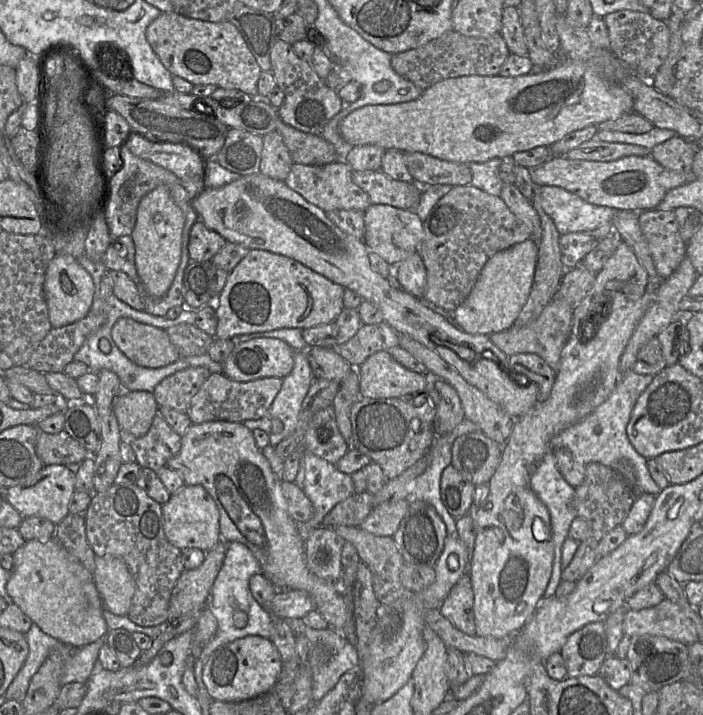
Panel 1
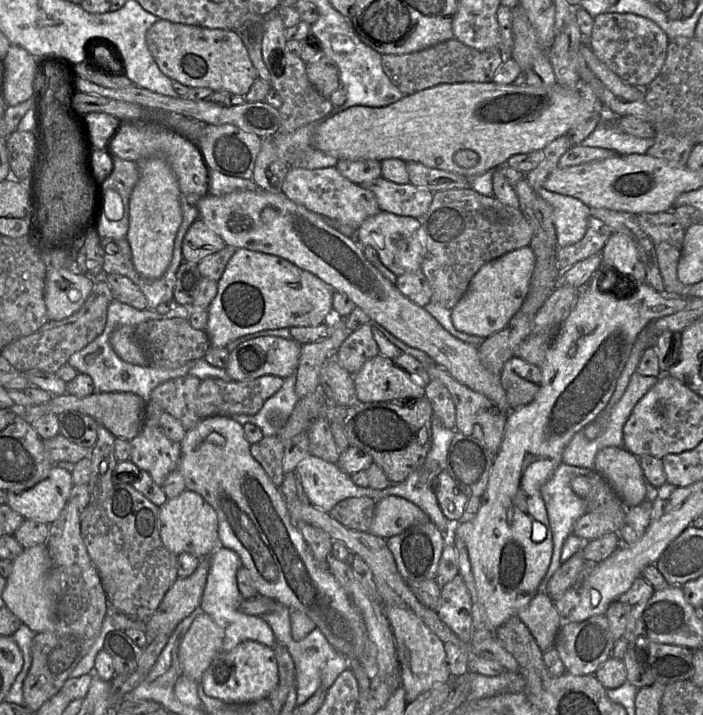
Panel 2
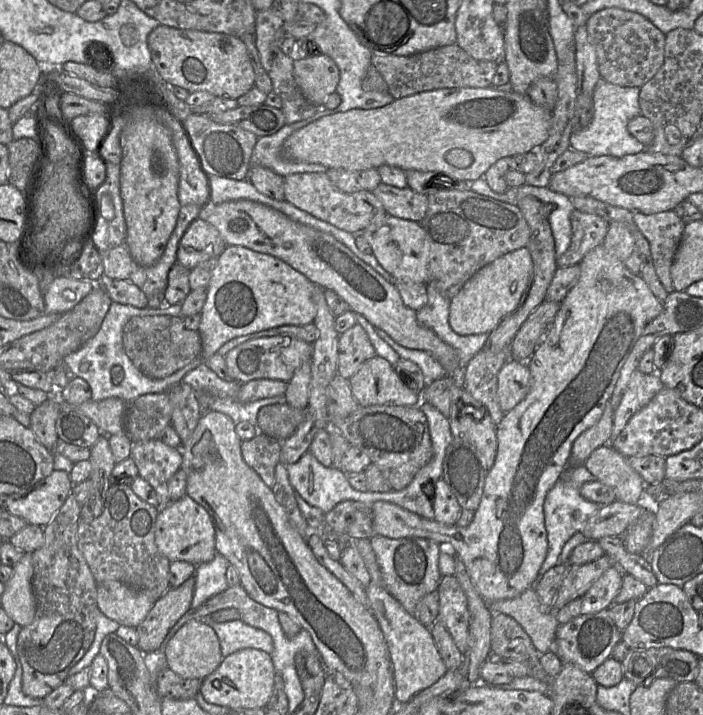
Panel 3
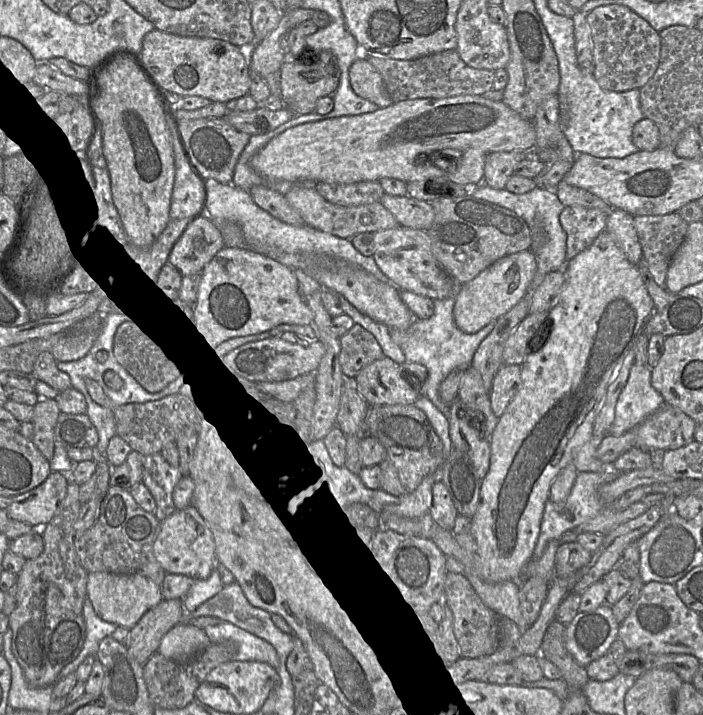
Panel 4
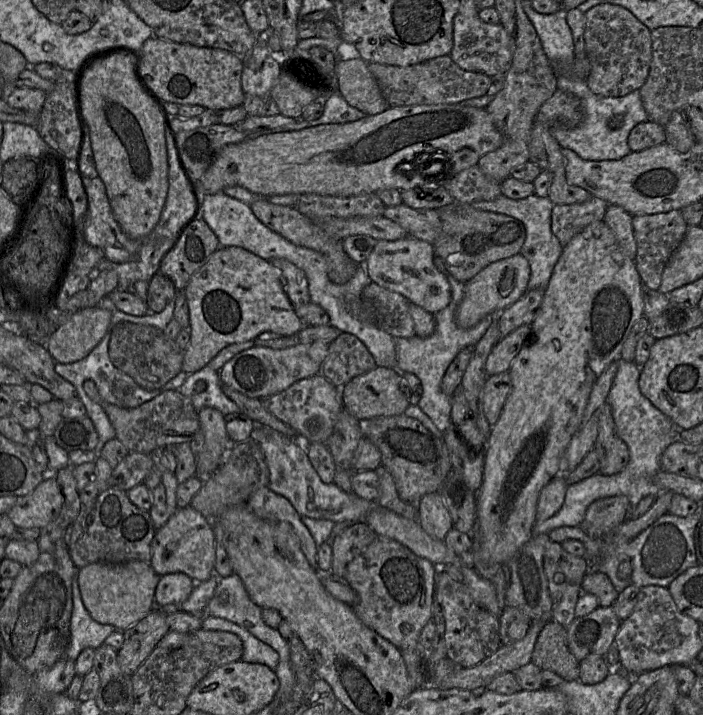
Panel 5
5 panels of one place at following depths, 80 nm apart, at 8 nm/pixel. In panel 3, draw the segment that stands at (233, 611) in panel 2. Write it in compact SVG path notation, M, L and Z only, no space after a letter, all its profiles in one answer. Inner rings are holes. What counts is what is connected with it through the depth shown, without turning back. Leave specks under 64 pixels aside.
M218 553L211 561L197 566L191 610L198 609L207 600L230 587L226 579L226 571L229 566L229 561ZM211 617L208 619L205 621L215 630L219 638L223 658L245 648L255 648L272 654L273 639L267 632L240 619L222 623L211 621Z

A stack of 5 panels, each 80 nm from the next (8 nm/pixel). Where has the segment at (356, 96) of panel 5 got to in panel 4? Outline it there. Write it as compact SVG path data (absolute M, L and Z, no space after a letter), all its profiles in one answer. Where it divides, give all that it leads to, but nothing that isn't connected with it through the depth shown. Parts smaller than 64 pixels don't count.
M357 59L350 66L349 81L356 95L373 102L379 108L386 108L392 104L382 76L367 59Z

